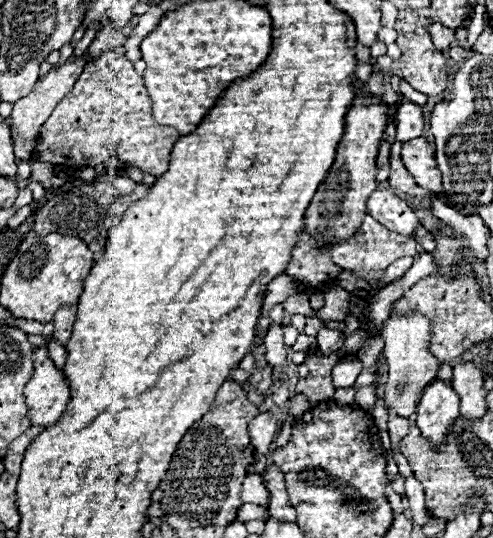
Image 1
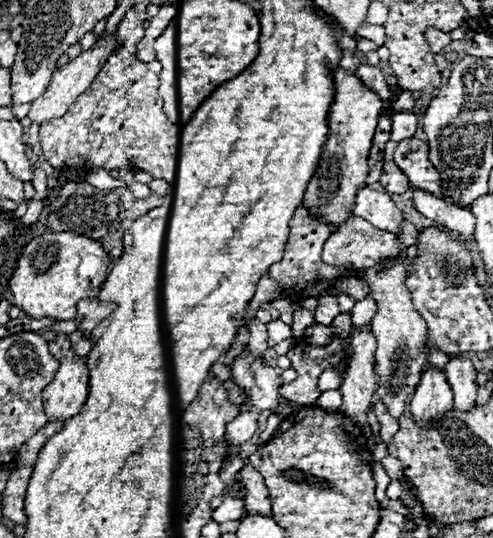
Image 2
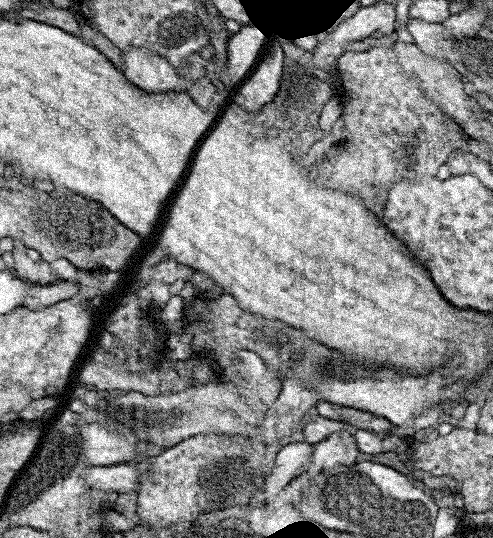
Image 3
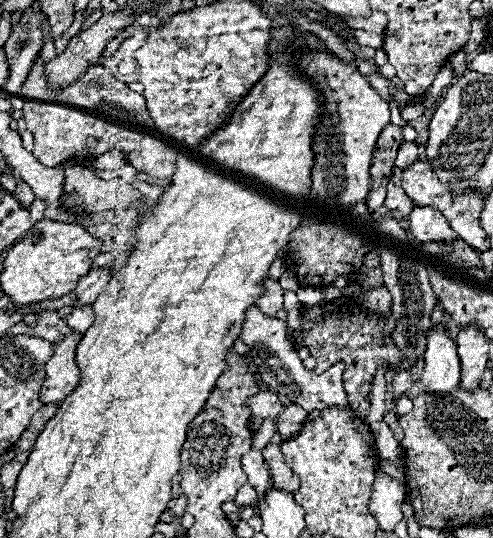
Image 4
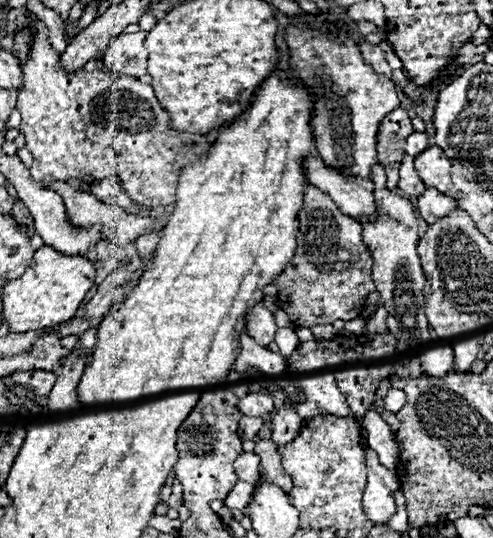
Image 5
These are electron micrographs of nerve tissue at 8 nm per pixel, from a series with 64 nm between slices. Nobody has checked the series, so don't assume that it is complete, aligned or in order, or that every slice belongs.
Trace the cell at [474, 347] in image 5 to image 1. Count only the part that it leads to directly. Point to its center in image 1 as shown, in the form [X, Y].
[468, 381]

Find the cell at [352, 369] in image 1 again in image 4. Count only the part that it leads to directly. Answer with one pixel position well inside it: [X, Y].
[276, 356]

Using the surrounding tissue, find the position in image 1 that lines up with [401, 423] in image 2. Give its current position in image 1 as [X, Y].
[409, 423]

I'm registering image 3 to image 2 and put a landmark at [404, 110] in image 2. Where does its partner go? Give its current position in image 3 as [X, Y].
[387, 443]

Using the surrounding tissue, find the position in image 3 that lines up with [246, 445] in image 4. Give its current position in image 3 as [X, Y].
[80, 263]

